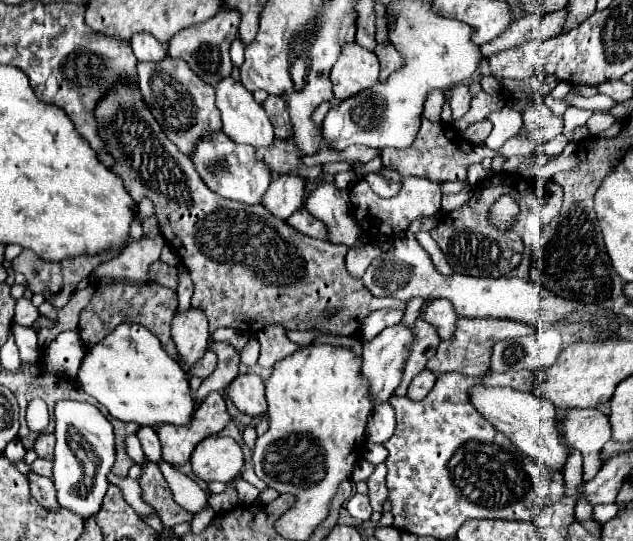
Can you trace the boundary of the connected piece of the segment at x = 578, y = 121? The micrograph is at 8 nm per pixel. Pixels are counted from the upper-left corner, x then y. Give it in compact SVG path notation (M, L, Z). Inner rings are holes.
M569 108L563 116L567 116L565 118L565 128L563 128L563 132L571 132L573 128L577 128L577 126L581 126L581 124L585 124L591 116L593 116L593 110L581 110L581 108Z

